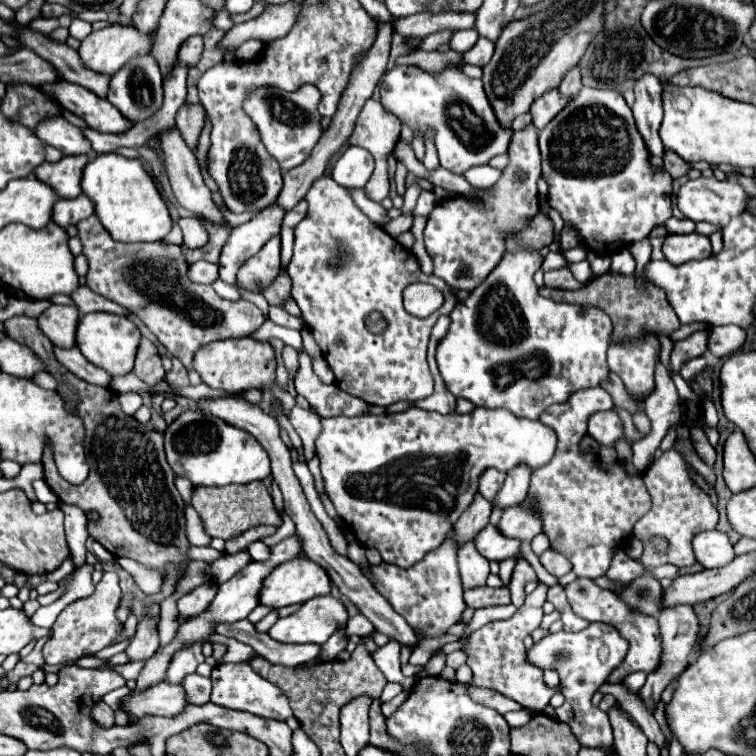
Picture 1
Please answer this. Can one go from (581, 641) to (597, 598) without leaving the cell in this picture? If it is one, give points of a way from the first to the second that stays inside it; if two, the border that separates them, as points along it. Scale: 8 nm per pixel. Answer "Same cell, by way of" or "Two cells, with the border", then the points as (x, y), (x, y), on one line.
Two cells, with the border (589, 623), (600, 621), (605, 622), (607, 625), (613, 625), (614, 628), (617, 628), (620, 631), (621, 637), (624, 637), (625, 639)

